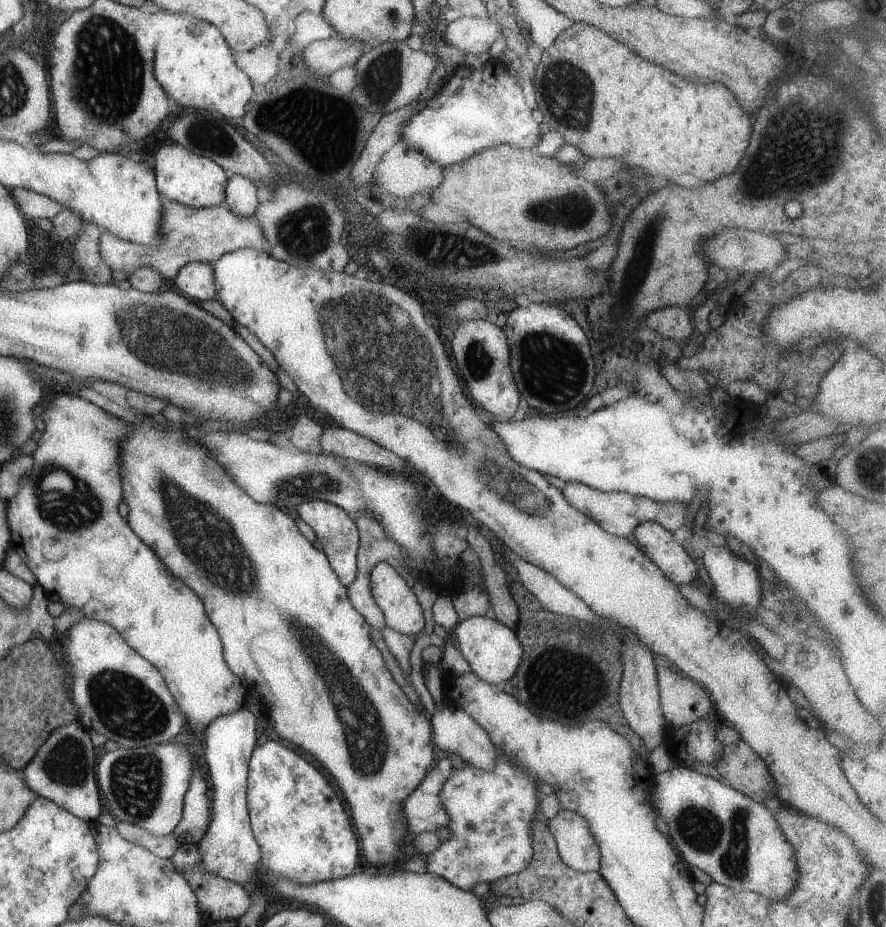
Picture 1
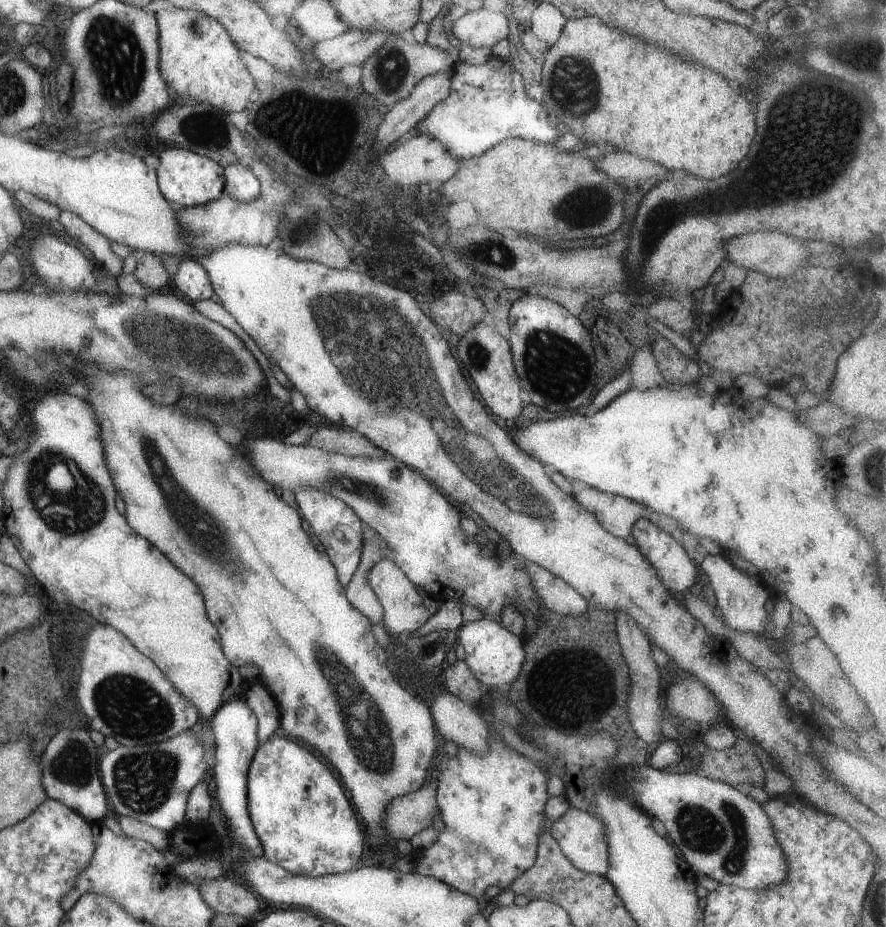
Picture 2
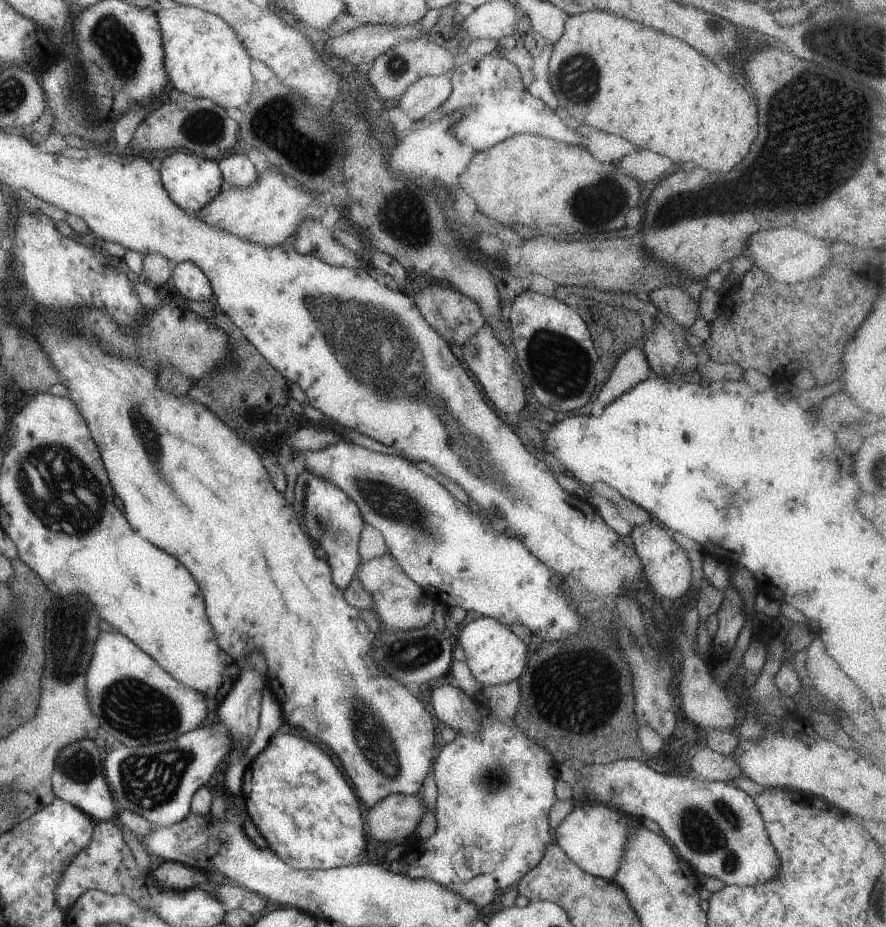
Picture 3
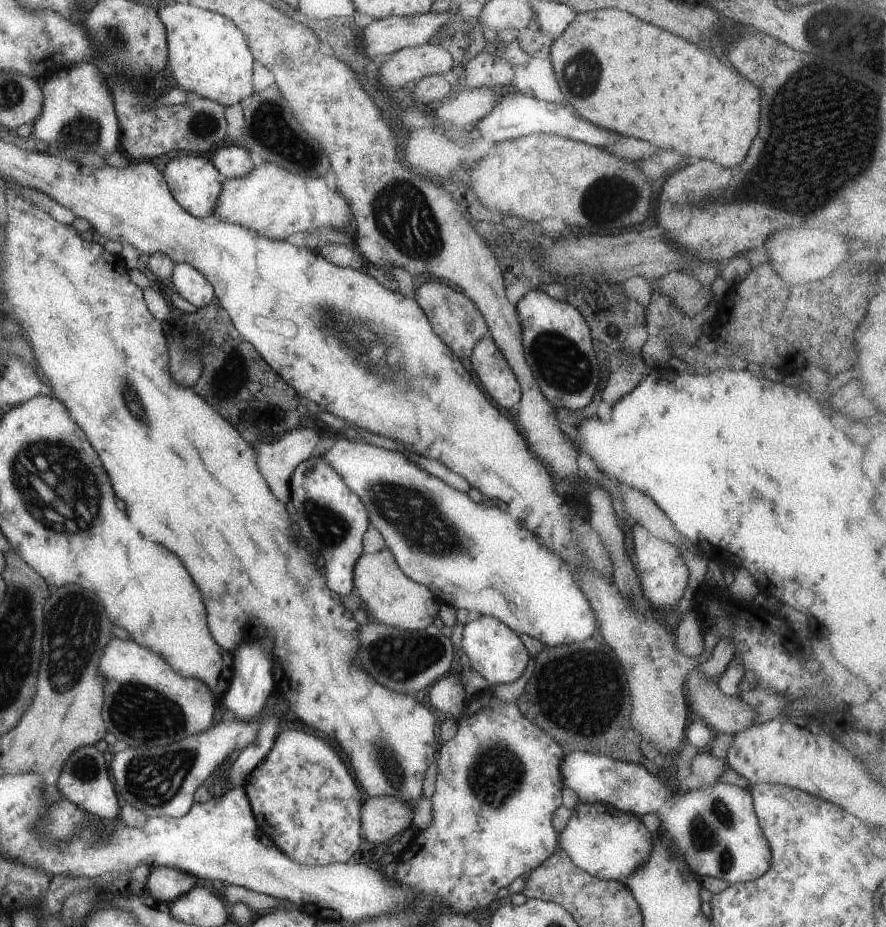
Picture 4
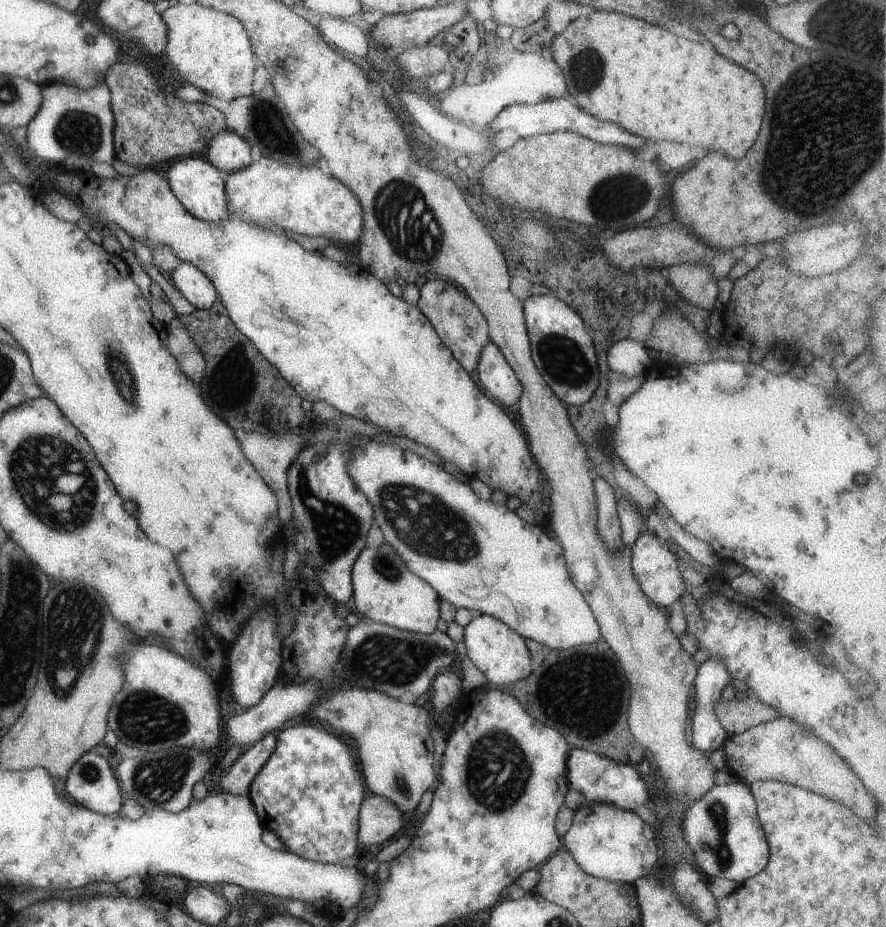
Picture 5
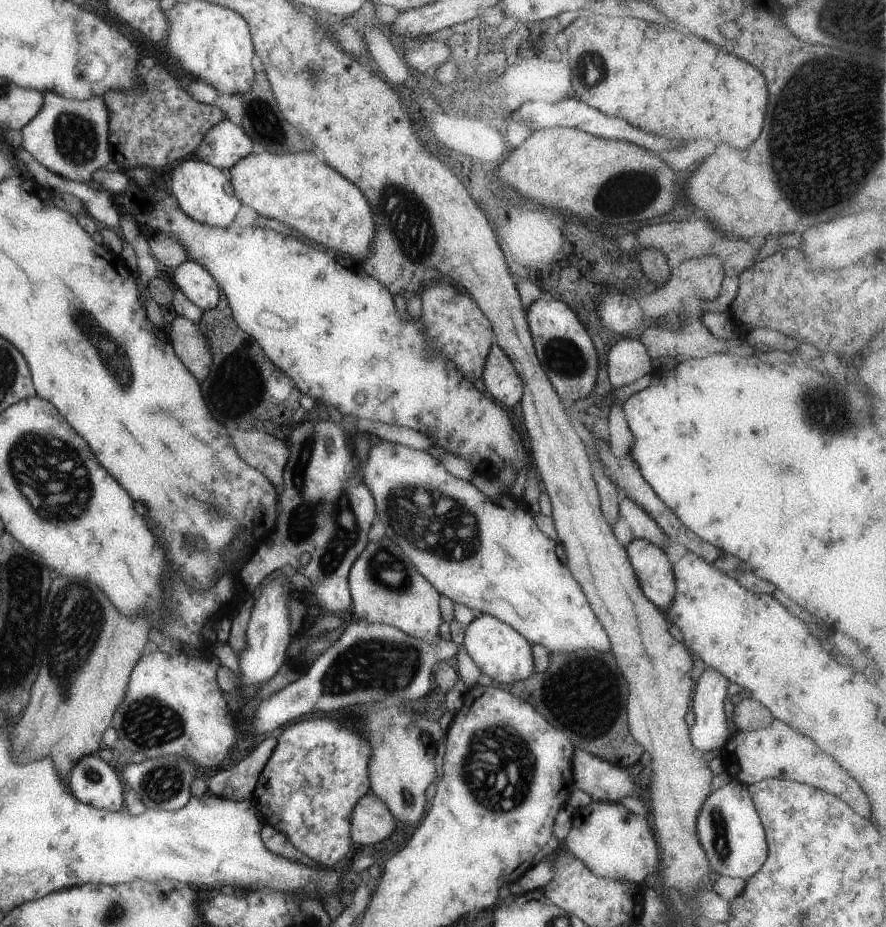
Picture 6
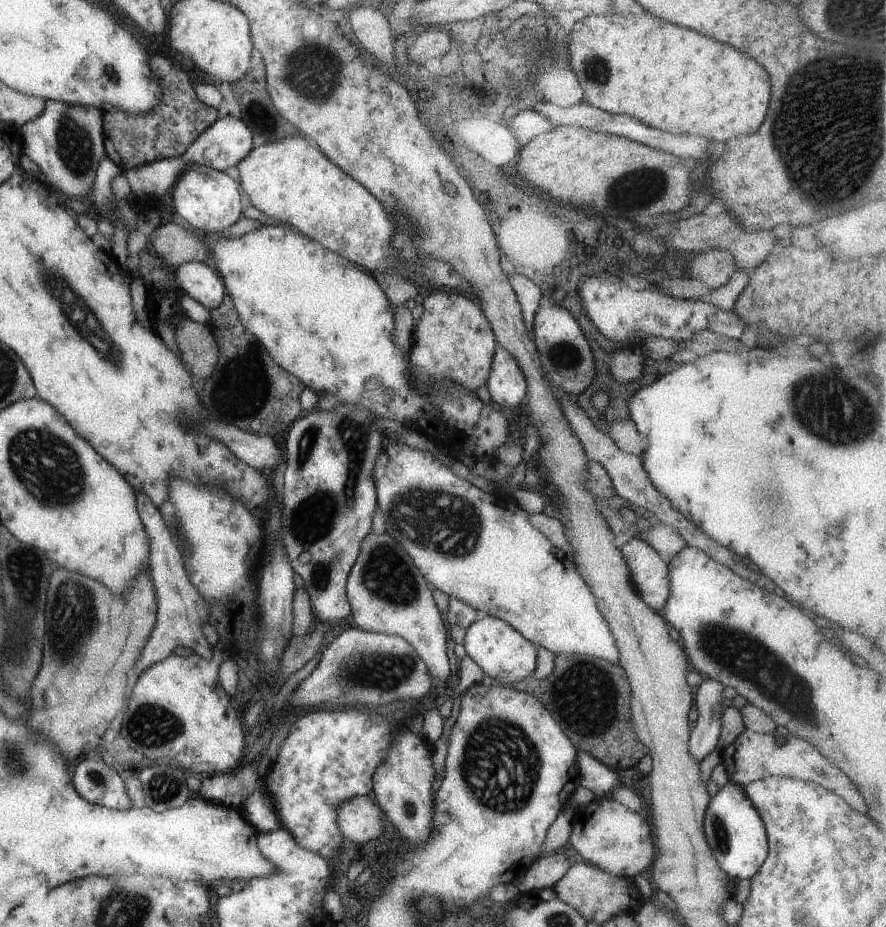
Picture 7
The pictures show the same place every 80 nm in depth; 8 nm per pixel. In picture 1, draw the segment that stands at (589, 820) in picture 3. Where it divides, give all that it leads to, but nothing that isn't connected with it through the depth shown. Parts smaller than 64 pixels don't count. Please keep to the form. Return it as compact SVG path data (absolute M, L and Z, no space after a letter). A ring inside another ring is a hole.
M560 808L545 821L563 864L582 873L598 872L600 852L582 816Z

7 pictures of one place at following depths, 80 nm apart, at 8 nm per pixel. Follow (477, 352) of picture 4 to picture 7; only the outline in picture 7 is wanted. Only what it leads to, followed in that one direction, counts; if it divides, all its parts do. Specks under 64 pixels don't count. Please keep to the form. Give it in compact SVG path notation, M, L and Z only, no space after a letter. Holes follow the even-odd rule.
M499 345L495 347L485 384L493 405L503 411L524 401L525 377L516 360Z

